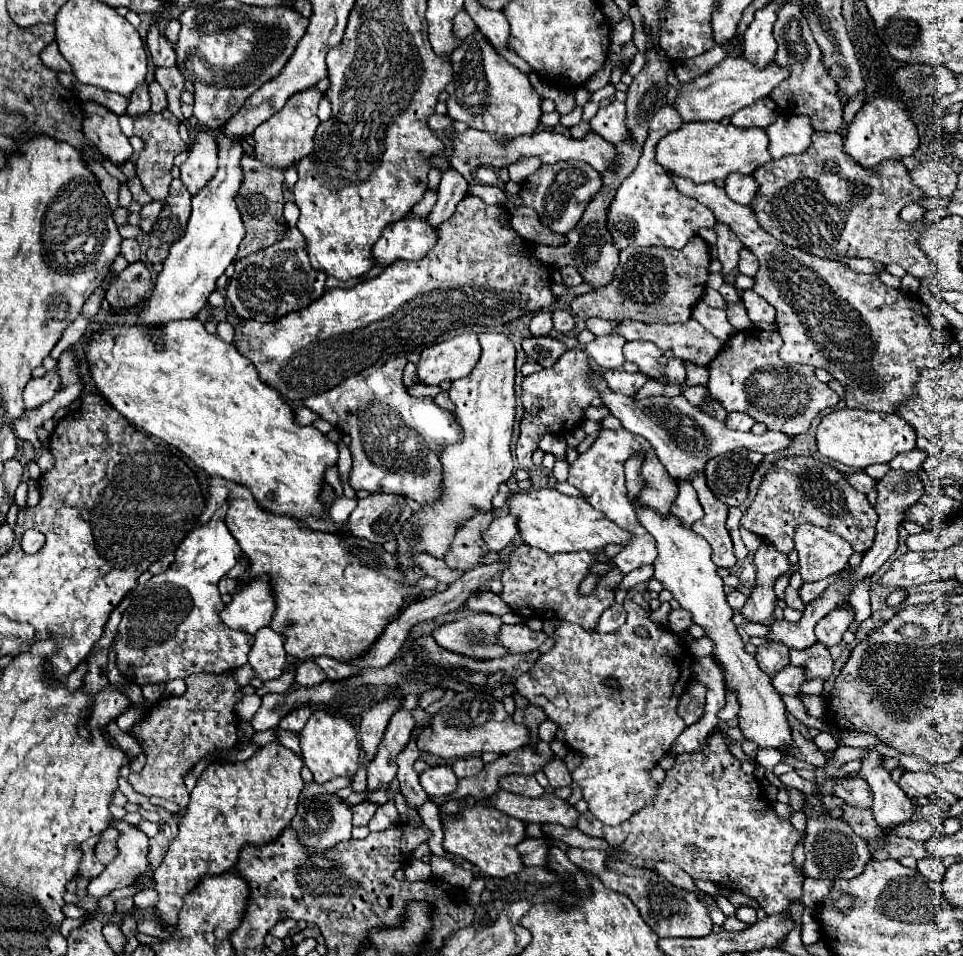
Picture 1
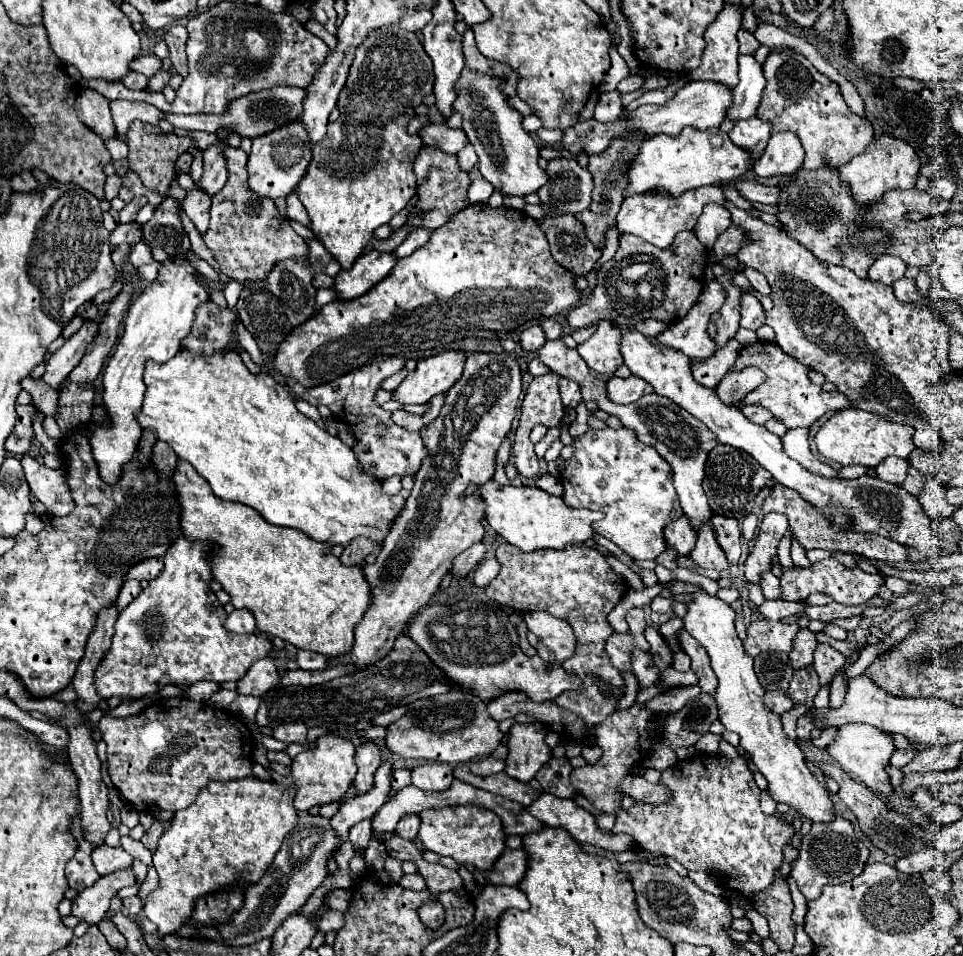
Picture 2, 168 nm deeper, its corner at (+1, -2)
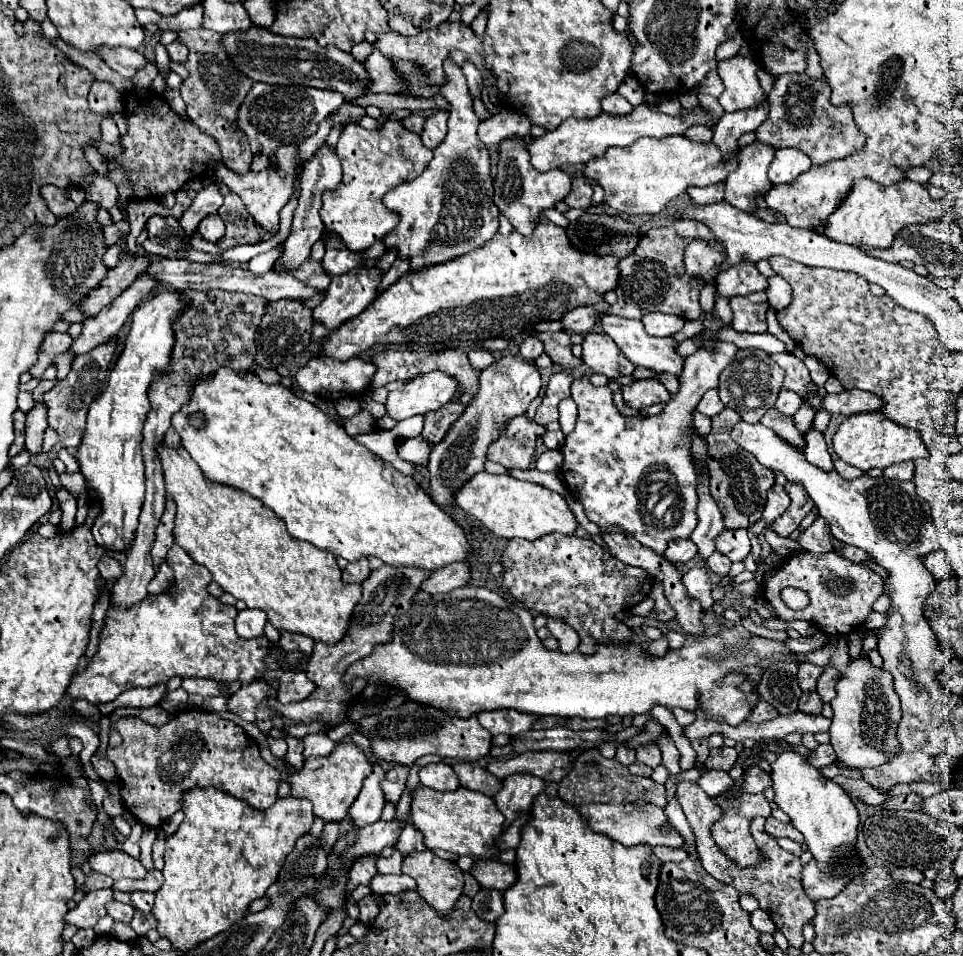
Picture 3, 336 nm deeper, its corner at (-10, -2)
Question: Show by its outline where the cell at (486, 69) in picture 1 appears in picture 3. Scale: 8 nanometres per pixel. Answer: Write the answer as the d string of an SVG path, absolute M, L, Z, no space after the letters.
M507 138L501 142L501 154L497 164L495 176L495 196L493 202L497 204L499 212L511 222L511 226L529 236L537 226L537 220L543 218L543 210L551 210L557 202L563 202L571 190L571 176L567 172L537 172L529 162L529 152L521 138Z

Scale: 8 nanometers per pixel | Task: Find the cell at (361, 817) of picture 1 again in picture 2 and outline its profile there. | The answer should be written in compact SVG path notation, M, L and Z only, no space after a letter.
M362 820L362 824L354 824L354 828L350 828L348 838L356 846L356 850L366 848L370 842L370 820Z

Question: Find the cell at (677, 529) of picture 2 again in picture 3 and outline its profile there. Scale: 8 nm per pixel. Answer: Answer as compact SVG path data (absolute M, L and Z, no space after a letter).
M675 540L675 542L669 542L669 548L665 550L663 556L673 564L675 562L685 564L691 558L695 558L695 554L697 554L697 546L691 540Z

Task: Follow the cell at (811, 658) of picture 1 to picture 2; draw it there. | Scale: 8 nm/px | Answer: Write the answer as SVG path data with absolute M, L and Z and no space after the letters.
M810 664L810 666L794 672L788 694L794 704L806 704L808 708L812 708L812 700L818 694L818 690L820 690L818 676L814 676L814 668Z

